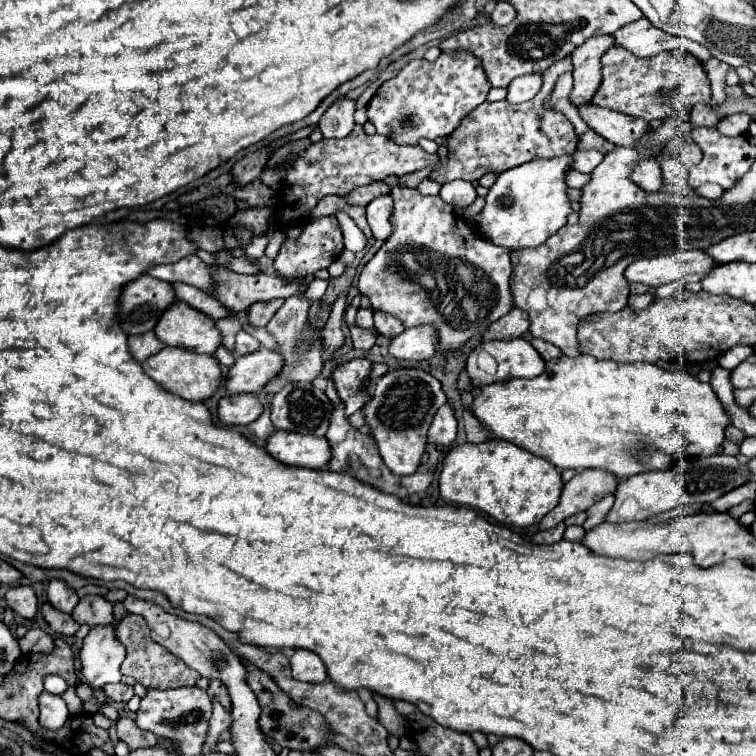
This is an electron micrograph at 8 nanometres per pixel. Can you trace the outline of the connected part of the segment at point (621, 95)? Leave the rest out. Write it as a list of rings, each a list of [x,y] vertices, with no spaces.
[[[611,47],[601,57],[601,65],[603,83],[599,91],[603,91],[601,101],[605,109],[613,109],[647,121],[663,121],[667,117],[679,115],[677,103],[681,103],[681,109],[693,109],[697,103],[711,105],[711,87],[703,63],[687,51],[663,51],[655,57],[643,59],[619,47]]]

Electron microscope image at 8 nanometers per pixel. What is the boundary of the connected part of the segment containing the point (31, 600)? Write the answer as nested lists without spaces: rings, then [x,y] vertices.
[[[13,587],[5,595],[7,605],[23,619],[33,619],[37,613],[37,597],[31,587]]]

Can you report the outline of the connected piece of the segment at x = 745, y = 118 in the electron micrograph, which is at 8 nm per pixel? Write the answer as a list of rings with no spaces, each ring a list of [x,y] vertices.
[[[745,113],[733,114],[731,117],[721,119],[717,127],[723,135],[739,135],[739,133],[747,132],[752,121],[752,117]]]

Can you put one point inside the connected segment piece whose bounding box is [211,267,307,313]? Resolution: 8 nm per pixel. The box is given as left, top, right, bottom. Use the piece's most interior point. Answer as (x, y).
(238, 292)

